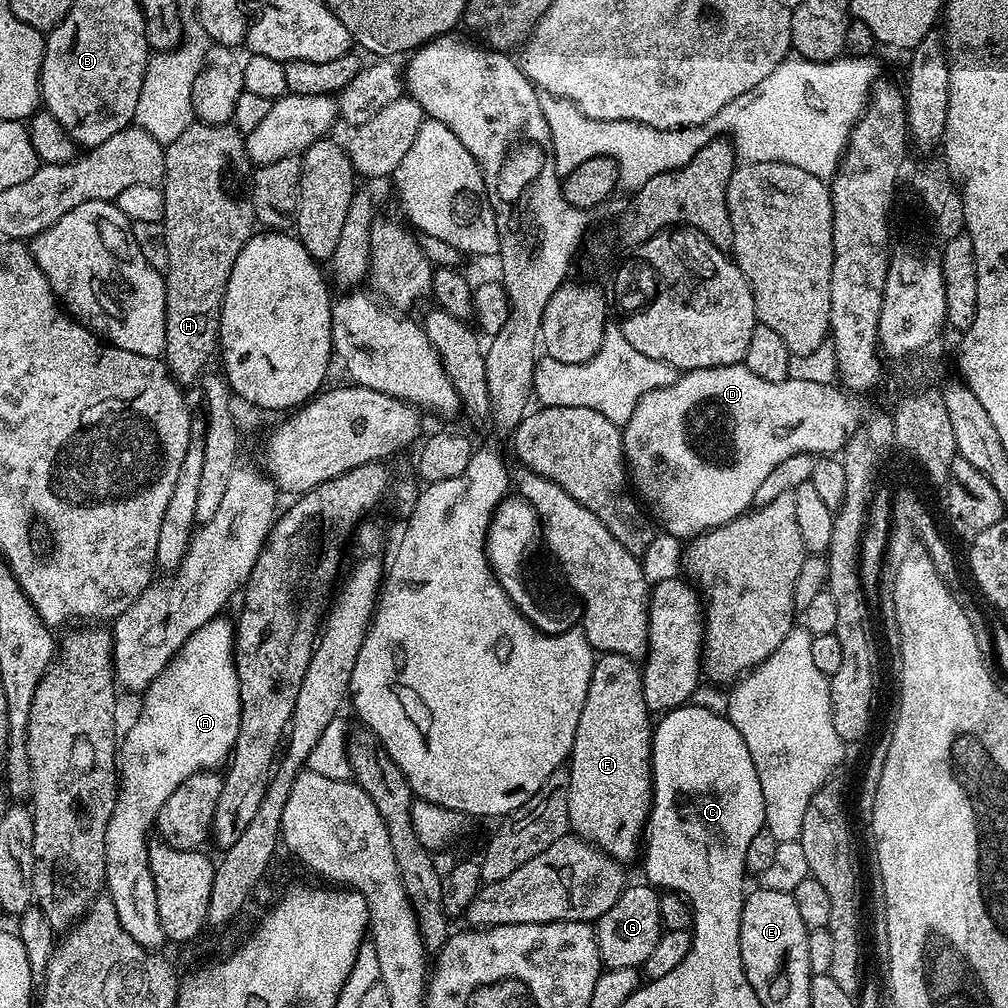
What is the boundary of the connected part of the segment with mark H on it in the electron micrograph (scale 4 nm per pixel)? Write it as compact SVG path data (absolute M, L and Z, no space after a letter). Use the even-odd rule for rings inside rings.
M193 122L186 130L182 130L182 134L178 134L178 138L174 138L174 142L170 142L164 150L164 178L162 187L164 190L164 236L166 254L168 255L168 264L166 271L163 273L164 289L166 290L166 346L162 353L162 359L168 365L168 372L176 379L176 383L181 386L189 386L201 379L204 367L211 362L212 356L217 355L218 345L220 342L220 311L222 310L222 302L224 301L224 288L230 282L230 270L232 264L238 258L238 254L242 250L242 246L246 246L246 242L254 235L254 229L257 227L258 221L254 214L254 206L250 195L250 161L248 151L244 149L245 137L231 123L210 125L201 122Z

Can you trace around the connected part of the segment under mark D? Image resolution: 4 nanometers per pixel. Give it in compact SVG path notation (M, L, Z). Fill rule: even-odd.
M744 363L718 366L717 368L699 368L693 372L677 375L676 381L670 386L660 390L650 390L650 394L646 394L638 402L638 406L634 406L634 414L630 414L630 418L622 426L624 462L628 466L630 480L634 488L636 484L637 489L635 488L635 491L638 493L639 499L650 509L655 523L662 526L663 531L670 535L679 538L686 538L686 536L688 536L687 538L695 538L701 532L709 532L711 528L721 528L724 524L730 523L731 520L737 520L749 511L756 499L758 486L762 486L762 481L774 471L774 466L778 466L778 462L786 462L786 458L799 452L809 454L839 453L848 443L848 438L853 436L856 429L862 424L860 404L856 400L859 399L853 393L832 382L823 384L822 382L791 379L782 382L766 382L762 378L758 378L758 374L754 374Z

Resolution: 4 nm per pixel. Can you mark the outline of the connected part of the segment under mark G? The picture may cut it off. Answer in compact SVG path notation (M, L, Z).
M639 882L625 887L623 894L595 921L596 941L600 951L600 963L605 969L634 968L639 969L650 958L654 946L658 946L658 938L662 931L658 902L661 893L651 883Z

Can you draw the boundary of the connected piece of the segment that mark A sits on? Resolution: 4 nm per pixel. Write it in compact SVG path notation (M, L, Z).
M224 619L208 620L197 632L192 633L158 674L158 678L154 678L152 685L144 689L144 705L136 721L129 726L128 733L125 736L123 733L118 748L116 805L106 826L106 896L114 902L114 910L118 910L118 922L122 922L122 930L126 930L134 942L149 950L160 950L166 944L166 937L160 927L158 902L154 899L148 870L148 831L153 831L162 802L166 802L166 798L178 790L183 780L199 772L219 769L219 764L223 765L231 757L240 733L240 683L236 673L234 624L231 619Z

